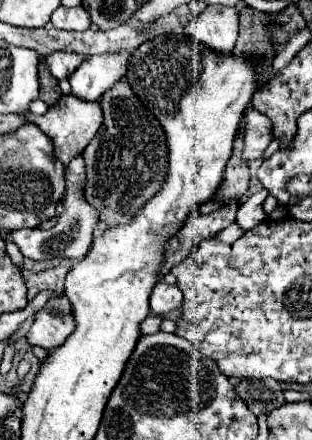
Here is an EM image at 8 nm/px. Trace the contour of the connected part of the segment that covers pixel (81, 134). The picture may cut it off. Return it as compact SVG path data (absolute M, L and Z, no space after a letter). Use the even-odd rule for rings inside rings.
M72 94L68 96L62 96L58 100L58 104L50 106L50 110L44 115L35 115L31 112L22 112L22 115L28 119L32 119L36 126L40 126L40 130L54 142L54 150L56 150L56 158L62 162L62 164L68 164L78 152L82 152L88 142L94 138L94 134L98 132L98 128L102 126L104 122L104 114L102 114L102 108L100 108L100 100L94 100L94 102L86 102L86 100L80 100Z

